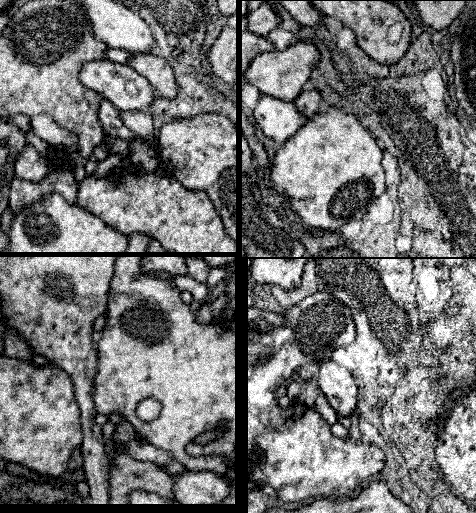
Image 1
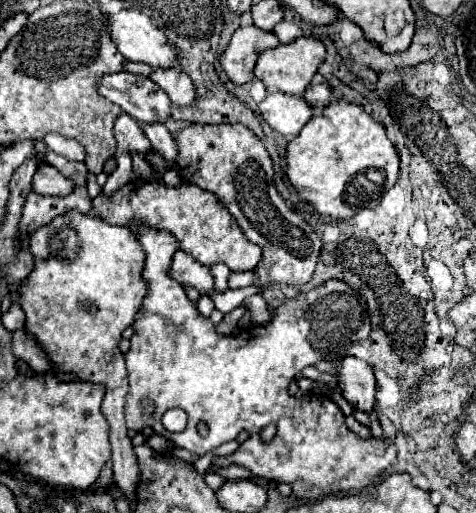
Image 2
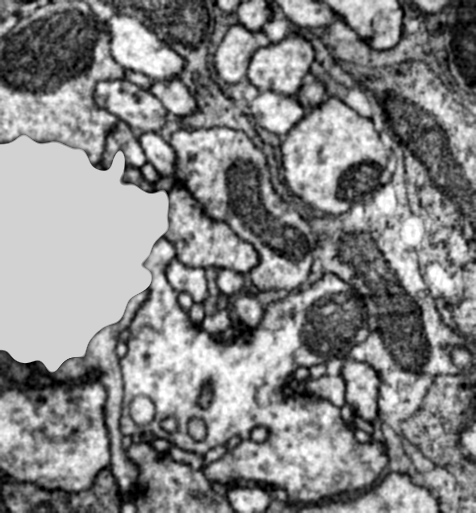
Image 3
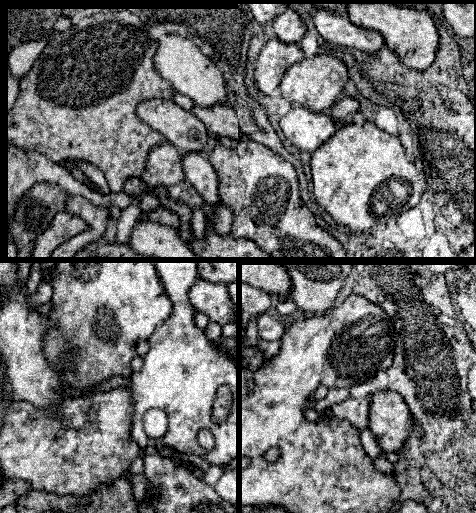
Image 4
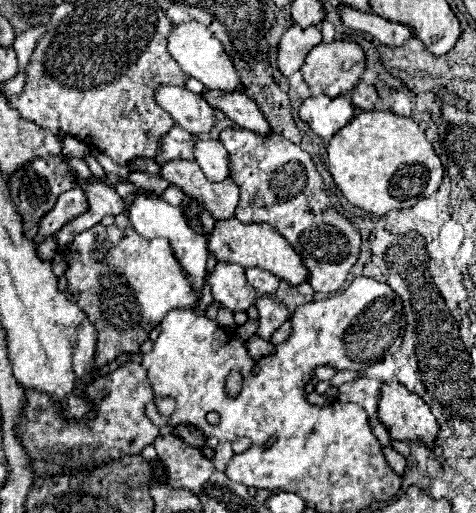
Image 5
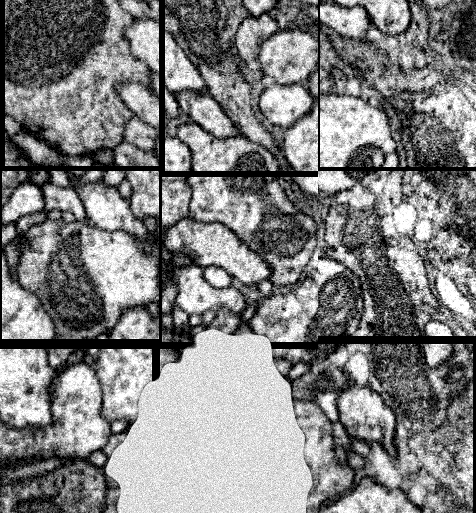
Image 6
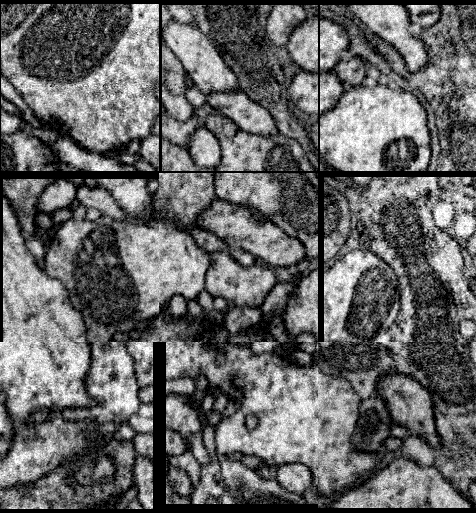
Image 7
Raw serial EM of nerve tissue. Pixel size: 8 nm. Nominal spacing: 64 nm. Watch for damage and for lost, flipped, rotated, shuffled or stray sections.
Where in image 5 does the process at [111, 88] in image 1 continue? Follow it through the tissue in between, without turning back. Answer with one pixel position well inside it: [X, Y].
[191, 113]

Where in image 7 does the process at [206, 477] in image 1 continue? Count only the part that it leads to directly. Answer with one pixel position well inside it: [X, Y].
[296, 478]

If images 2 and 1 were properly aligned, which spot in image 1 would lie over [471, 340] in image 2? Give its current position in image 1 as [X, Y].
[460, 354]

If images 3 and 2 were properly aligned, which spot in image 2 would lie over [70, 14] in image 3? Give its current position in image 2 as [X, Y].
[84, 8]

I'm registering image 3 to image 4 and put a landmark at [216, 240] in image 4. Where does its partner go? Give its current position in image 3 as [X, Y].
[184, 221]

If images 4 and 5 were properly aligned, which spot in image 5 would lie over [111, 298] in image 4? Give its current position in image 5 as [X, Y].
[124, 280]

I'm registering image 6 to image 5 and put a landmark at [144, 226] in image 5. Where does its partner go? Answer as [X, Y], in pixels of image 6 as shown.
[96, 218]

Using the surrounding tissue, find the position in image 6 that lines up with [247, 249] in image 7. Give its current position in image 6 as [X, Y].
[221, 269]

